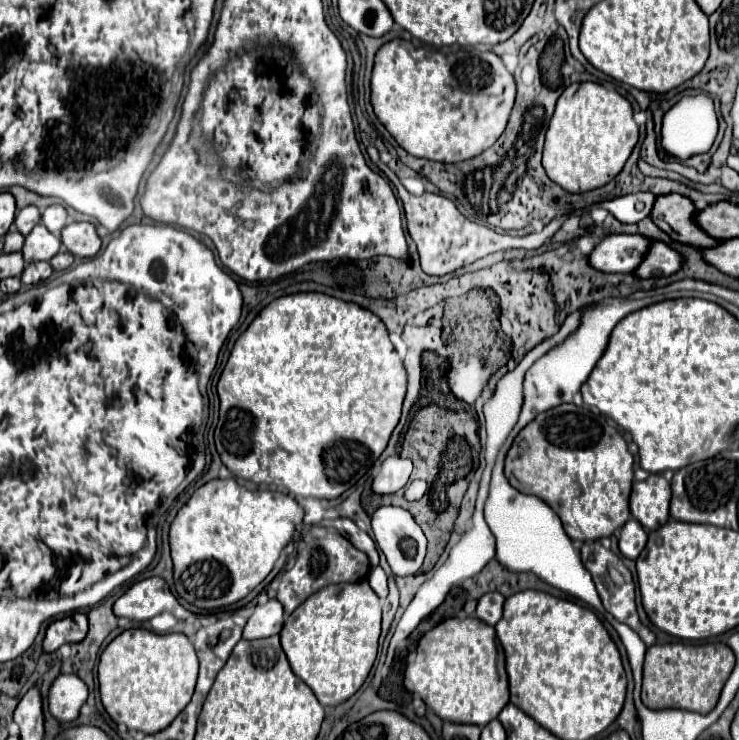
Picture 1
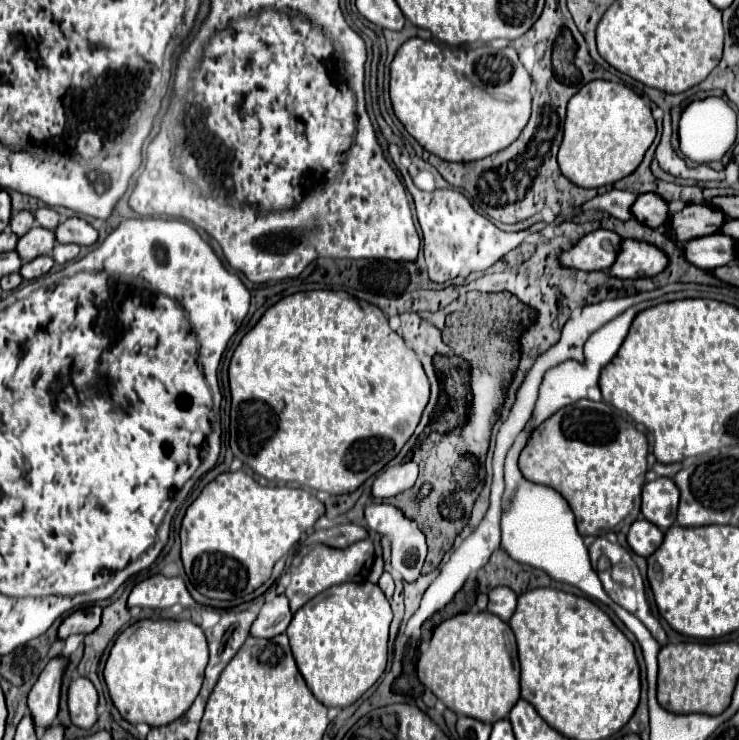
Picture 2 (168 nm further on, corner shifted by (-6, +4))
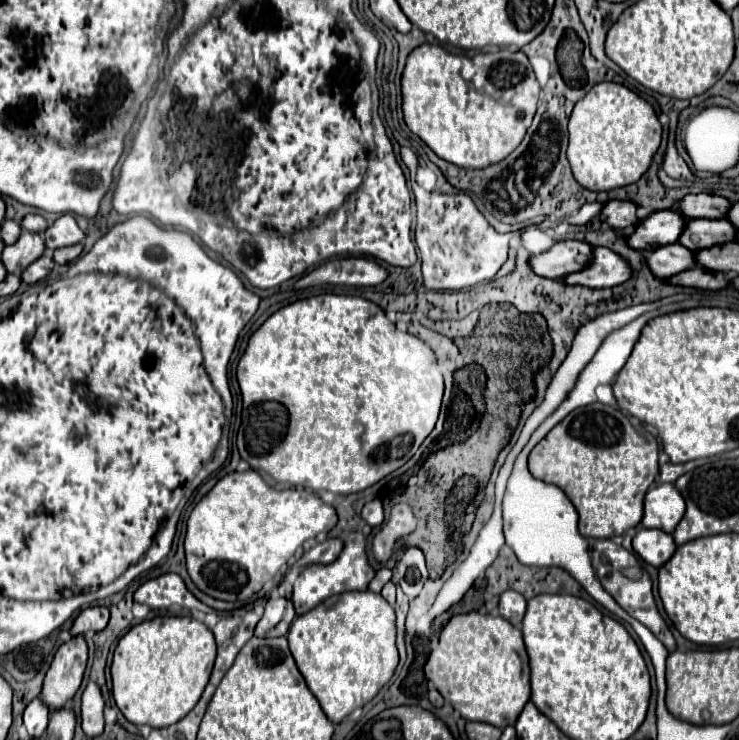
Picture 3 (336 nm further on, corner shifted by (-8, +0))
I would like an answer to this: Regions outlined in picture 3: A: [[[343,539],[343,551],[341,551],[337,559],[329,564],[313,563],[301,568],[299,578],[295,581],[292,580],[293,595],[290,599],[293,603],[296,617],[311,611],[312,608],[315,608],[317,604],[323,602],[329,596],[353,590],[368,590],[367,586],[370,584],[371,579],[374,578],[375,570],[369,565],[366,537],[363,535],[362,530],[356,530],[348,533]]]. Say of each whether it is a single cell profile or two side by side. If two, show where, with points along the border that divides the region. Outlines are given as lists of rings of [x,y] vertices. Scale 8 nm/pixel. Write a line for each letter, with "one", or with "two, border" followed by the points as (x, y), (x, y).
A: one

